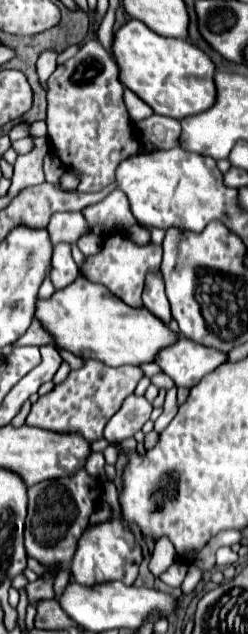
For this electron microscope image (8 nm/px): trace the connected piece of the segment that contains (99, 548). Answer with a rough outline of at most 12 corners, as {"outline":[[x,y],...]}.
{"outline":[[120,520],[84,530],[72,560],[82,586],[126,582],[136,544]]}

